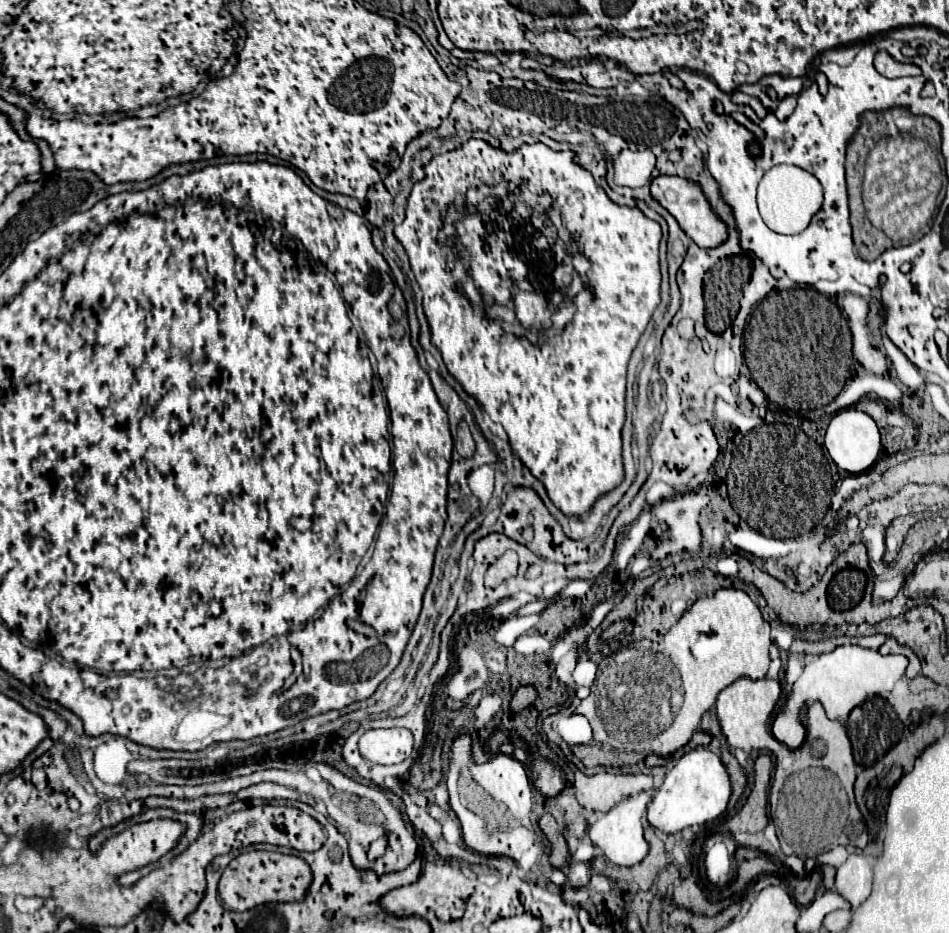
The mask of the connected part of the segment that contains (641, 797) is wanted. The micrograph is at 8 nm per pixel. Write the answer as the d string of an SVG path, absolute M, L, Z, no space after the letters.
M641 792L641 794L629 796L629 798L625 798L623 802L619 802L615 808L611 808L607 814L603 814L599 820L595 820L589 826L589 838L591 838L591 842L613 864L617 864L617 866L633 866L633 864L639 864L647 856L649 844L643 838L643 816L645 816L649 800L651 800L649 792Z

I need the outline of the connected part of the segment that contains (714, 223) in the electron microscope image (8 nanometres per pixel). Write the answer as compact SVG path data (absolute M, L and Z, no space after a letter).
M657 176L651 180L651 194L677 218L679 226L699 248L717 248L727 240L727 224L711 210L711 204L707 202L703 190L699 190L697 182L679 176Z

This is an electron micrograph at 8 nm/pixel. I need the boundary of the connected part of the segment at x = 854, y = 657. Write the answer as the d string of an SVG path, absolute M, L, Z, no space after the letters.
M855 644L837 646L833 652L813 656L807 662L799 680L793 684L789 698L785 702L785 708L777 714L777 718L773 722L775 738L779 742L783 742L785 746L789 746L791 750L799 748L803 738L805 738L805 728L799 722L799 712L805 704L811 704L815 700L819 700L823 704L827 718L839 720L841 724L845 724L849 712L855 706L863 704L867 698L871 698L875 694L893 690L895 682L905 674L905 668L907 668L907 658L903 654L881 656L877 650L861 648L861 646L855 646Z

